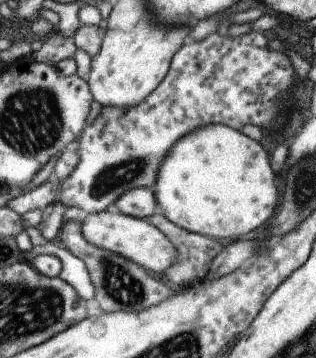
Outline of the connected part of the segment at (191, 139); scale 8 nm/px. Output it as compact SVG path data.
M207 123L205 127L187 131L187 135L175 139L175 145L171 145L171 149L167 151L165 161L161 161L159 169L155 171L155 183L150 190L155 197L157 211L169 223L189 233L221 241L234 241L261 227L275 211L279 199L278 179L269 166L269 159L258 142L239 130L217 123Z

